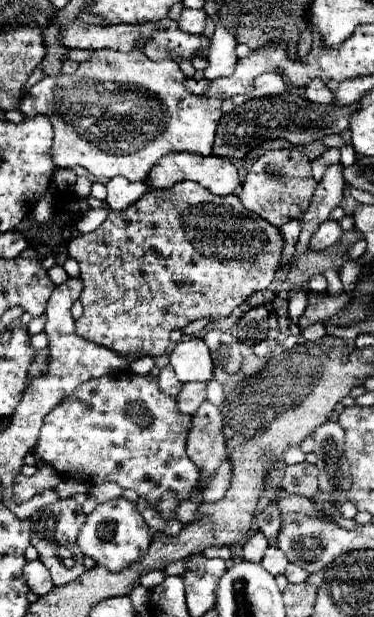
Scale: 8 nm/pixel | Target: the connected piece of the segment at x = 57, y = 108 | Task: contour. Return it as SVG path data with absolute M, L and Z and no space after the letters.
M99 49L99 51L93 51L91 57L83 63L79 63L79 69L71 75L57 75L57 77L43 77L29 93L27 97L21 99L21 105L19 105L19 111L25 115L25 117L35 117L35 115L47 115L51 119L51 125L55 129L55 137L53 137L53 145L51 145L51 159L57 167L85 167L93 177L101 179L111 179L111 177L125 177L127 181L135 183L135 181L145 181L147 175L149 175L149 169L167 153L171 151L189 151L189 153L203 153L203 155L211 155L211 149L213 149L213 137L215 137L215 129L217 129L217 123L223 115L221 111L221 99L217 97L199 97L199 95L193 95L185 89L183 81L187 77L181 73L177 61L173 59L165 59L165 61L151 61L149 57L145 57L143 53L139 53L139 49L133 49L129 53L121 53L121 51L115 51L115 49Z

